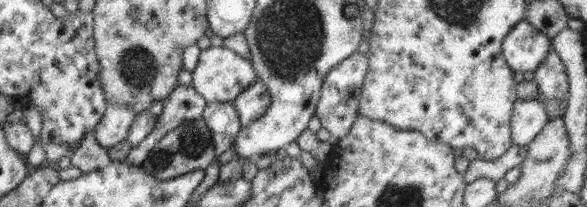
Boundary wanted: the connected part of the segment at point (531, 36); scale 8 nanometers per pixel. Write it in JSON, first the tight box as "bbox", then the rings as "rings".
{"bbox":[503,20,554,71],"rings":[[[522,20],[505,36],[503,58],[513,71],[535,71],[549,51],[554,49],[553,40]]]}

